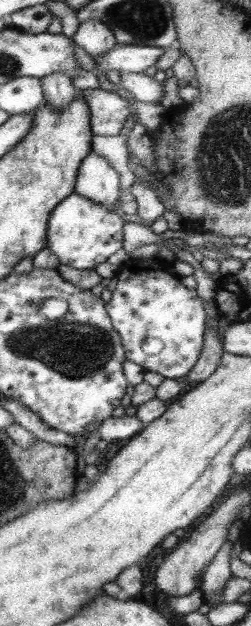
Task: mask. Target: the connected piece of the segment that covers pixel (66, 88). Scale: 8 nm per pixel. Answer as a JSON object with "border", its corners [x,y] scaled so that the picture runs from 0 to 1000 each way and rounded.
{"border":[[[203,117],[155,128],[171,145],[171,165],[219,177],[247,177],[319,152],[319,144],[287,137],[287,126],[259,117]]]}

